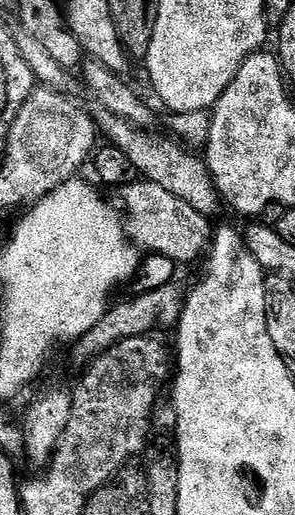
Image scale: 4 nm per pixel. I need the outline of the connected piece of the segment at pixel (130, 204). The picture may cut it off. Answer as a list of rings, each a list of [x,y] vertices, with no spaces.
[[[136,181],[125,189],[125,235],[140,252],[164,255],[177,265],[191,263],[204,254],[209,243],[208,220],[173,193],[161,189],[156,183]]]

